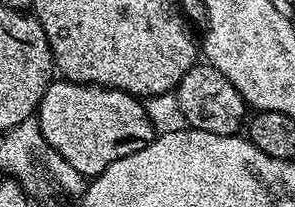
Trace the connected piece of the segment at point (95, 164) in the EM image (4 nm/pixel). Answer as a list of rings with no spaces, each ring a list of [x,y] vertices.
[[[65,78],[51,82],[39,102],[37,118],[43,143],[86,177],[100,175],[113,165],[113,161],[121,161],[121,157],[145,149],[157,134],[147,116],[146,106],[136,96],[115,87],[72,83]]]

